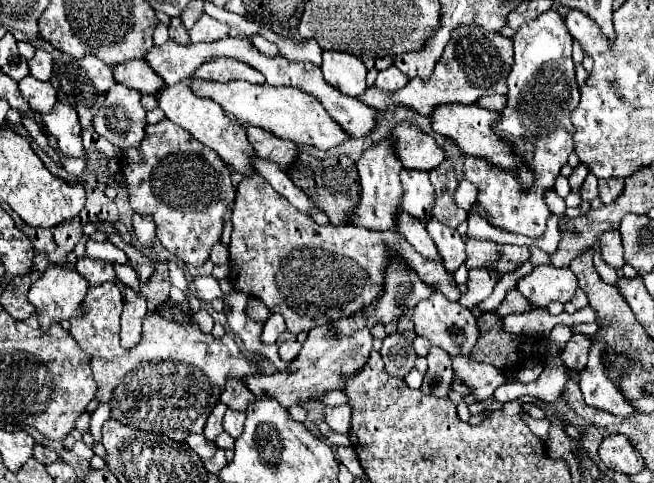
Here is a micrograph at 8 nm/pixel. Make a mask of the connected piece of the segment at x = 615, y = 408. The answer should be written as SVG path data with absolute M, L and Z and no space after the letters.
M591 350L587 366L579 372L579 388L583 392L583 400L593 408L601 408L615 416L629 418L629 414L635 414L635 408L625 402L617 386L613 386L613 382L605 376L597 356L599 354Z

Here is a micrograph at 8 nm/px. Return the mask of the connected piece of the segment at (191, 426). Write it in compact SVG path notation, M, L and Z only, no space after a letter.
M111 282L101 286L91 286L85 296L85 314L81 318L71 318L71 336L81 350L91 354L91 370L99 386L97 400L99 404L111 404L111 416L127 426L137 426L139 430L151 430L167 434L173 440L185 440L189 434L201 434L209 410L219 402L219 394L229 378L245 378L259 374L255 362L243 360L243 354L235 340L225 334L223 338L213 338L211 334L201 332L195 324L175 324L161 318L155 312L149 312L143 322L143 338L133 350L125 350L119 344L119 318L121 318L121 294L119 288Z

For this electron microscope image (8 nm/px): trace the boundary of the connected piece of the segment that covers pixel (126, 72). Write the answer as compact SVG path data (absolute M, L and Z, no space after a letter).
M131 60L131 62L117 64L113 68L113 78L127 88L133 88L133 90L139 90L141 94L151 94L151 96L155 96L157 90L163 86L161 78L153 74L151 66L145 60Z

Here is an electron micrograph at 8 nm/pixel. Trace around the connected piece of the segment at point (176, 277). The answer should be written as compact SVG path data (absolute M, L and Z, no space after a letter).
M172 261L168 262L168 268L172 284L184 292L188 288L188 280L182 269Z

